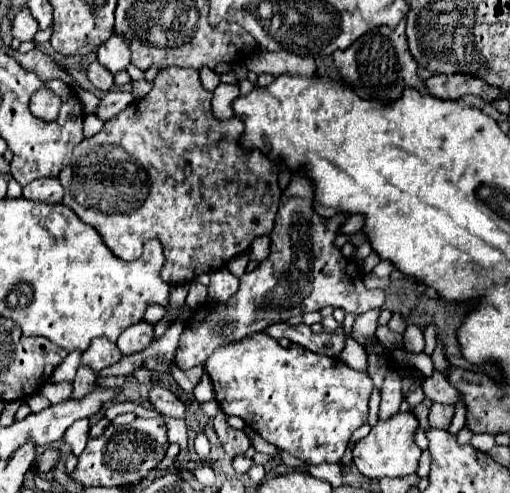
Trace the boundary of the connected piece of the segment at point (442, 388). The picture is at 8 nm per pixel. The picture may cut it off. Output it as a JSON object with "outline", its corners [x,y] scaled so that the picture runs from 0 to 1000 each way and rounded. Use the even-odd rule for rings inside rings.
{"outline":[[[849,751],[849,759],[829,771],[829,795],[833,807],[841,807],[845,815],[869,819],[892,819],[900,803],[900,791],[892,791],[861,751]]]}

